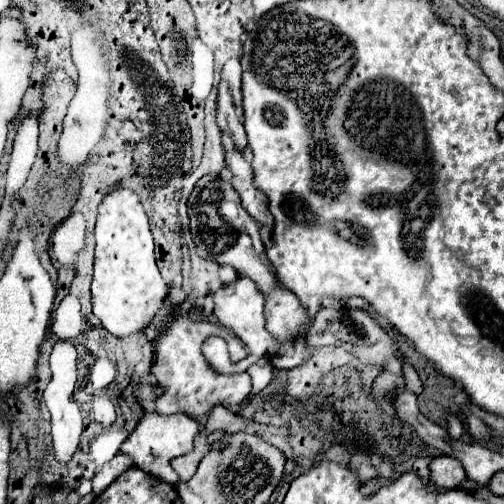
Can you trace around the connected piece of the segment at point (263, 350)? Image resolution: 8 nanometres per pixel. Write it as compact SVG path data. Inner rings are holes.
M240 275L234 283L224 285L220 291L214 291L214 303L216 303L214 317L222 325L226 325L228 329L232 329L246 343L246 347L248 347L248 357L244 361L234 363L228 369L214 369L216 373L240 373L240 371L246 371L250 365L254 365L260 357L266 355L268 359L272 359L272 355L276 355L276 351L278 351L278 339L266 331L264 301L266 301L266 295L246 275Z

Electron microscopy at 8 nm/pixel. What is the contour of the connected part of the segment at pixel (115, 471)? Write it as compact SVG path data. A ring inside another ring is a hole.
M120 453L116 455L112 461L108 461L92 479L92 485L94 485L94 495L100 495L110 483L114 483L116 477L120 477L124 471L128 471L130 467L134 467L134 461L132 457Z

